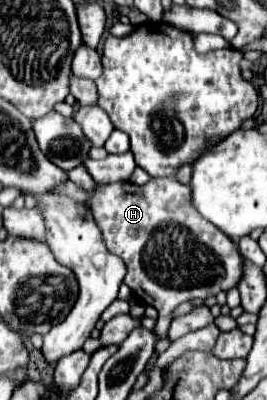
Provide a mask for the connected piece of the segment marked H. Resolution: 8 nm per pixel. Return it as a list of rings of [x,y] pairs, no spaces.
[[[150,178],[150,182],[144,186],[132,184],[128,180],[112,182],[104,188],[98,188],[90,200],[94,220],[102,230],[108,250],[120,256],[128,268],[124,284],[130,286],[140,300],[158,310],[158,324],[154,328],[158,338],[168,336],[168,326],[172,320],[170,314],[178,304],[190,298],[206,300],[210,296],[216,296],[220,290],[230,290],[242,276],[242,256],[238,252],[238,246],[228,236],[224,236],[220,228],[198,214],[198,210],[190,202],[190,192],[192,190],[188,184],[180,184],[174,178]]]

